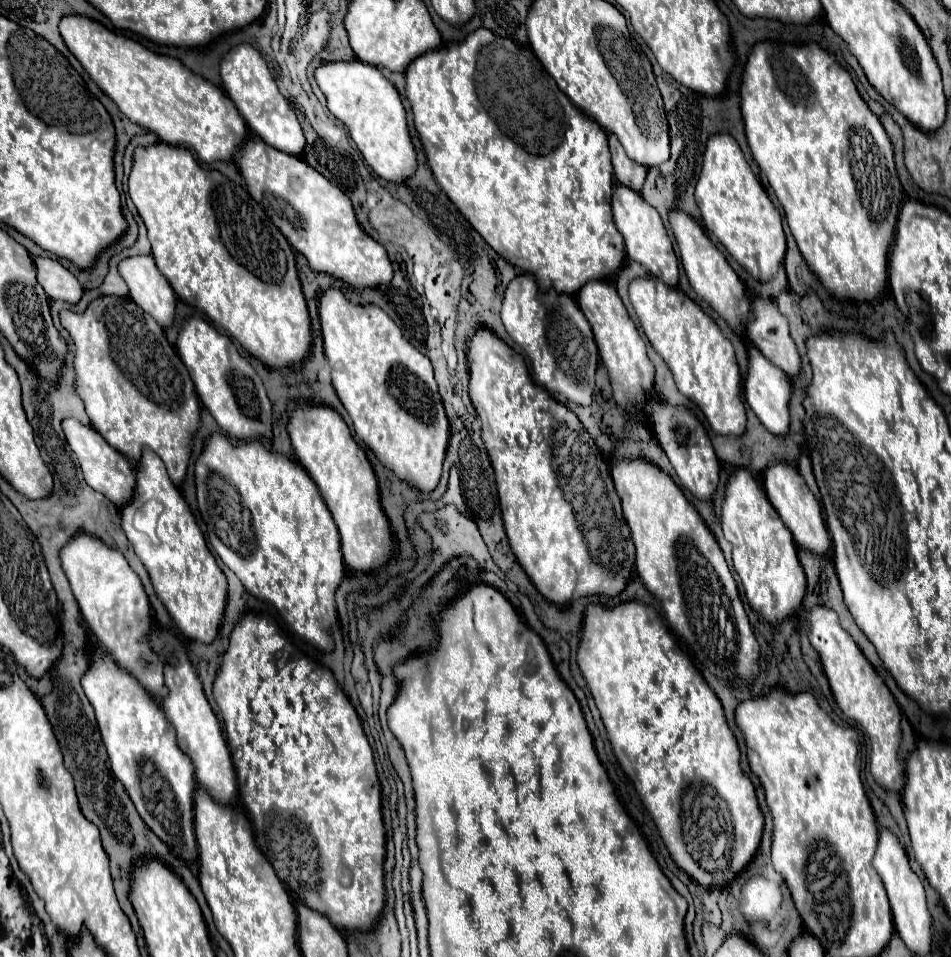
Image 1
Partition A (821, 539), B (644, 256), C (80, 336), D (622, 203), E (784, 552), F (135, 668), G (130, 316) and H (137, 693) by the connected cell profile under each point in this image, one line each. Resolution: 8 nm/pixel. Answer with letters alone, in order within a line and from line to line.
A
B D
C G
E
F
H

